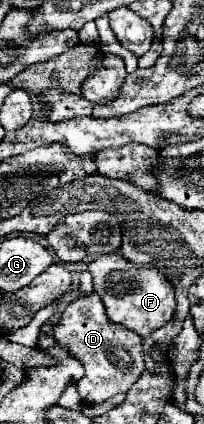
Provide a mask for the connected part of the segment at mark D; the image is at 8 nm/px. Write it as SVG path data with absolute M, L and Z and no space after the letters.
M96 293L78 297L64 309L58 325L54 327L54 337L60 341L60 345L70 347L70 353L76 353L86 367L86 375L76 385L84 405L102 403L116 393L128 393L144 373L142 337L138 337L138 333L130 333L130 329L124 325L114 325L106 317L104 305Z

